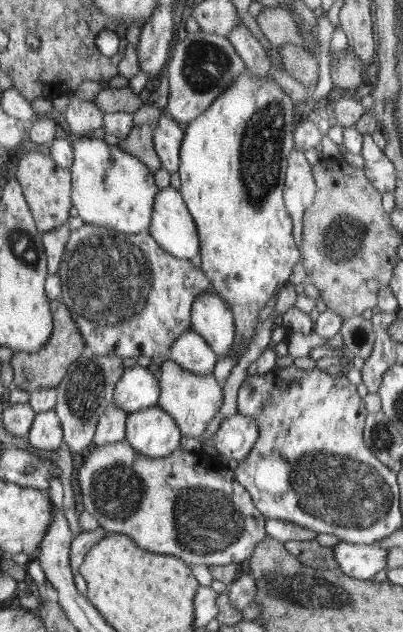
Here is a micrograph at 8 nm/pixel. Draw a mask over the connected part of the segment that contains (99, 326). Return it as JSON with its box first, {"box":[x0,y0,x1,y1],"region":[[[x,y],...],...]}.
{"box":[58,224,215,359],"region":[[[83,224],[79,229],[70,231],[69,239],[65,246],[65,252],[61,257],[61,263],[58,269],[58,276],[61,280],[62,292],[59,297],[61,302],[68,306],[72,317],[75,318],[76,324],[79,326],[80,333],[83,334],[86,342],[88,354],[97,356],[117,356],[122,359],[125,357],[141,357],[141,355],[152,357],[153,355],[161,355],[167,357],[171,352],[172,344],[189,331],[192,327],[191,313],[192,305],[197,297],[205,292],[215,292],[215,286],[212,285],[211,278],[204,273],[197,261],[186,260],[185,258],[173,257],[172,254],[158,244],[156,238],[149,233],[126,234],[113,229],[105,229],[95,224]]]}

